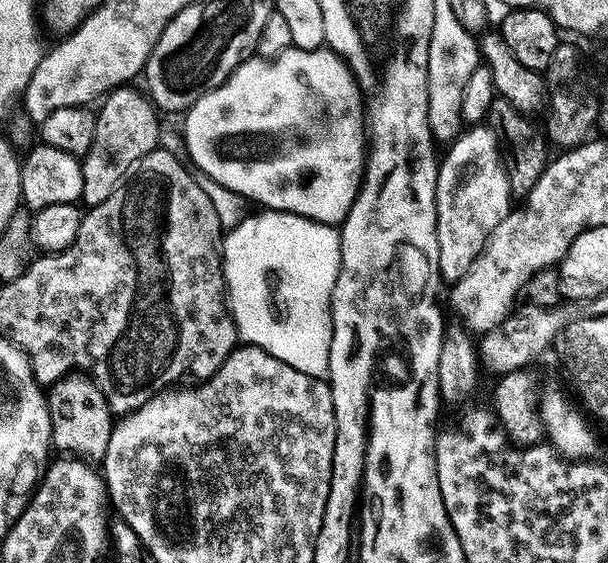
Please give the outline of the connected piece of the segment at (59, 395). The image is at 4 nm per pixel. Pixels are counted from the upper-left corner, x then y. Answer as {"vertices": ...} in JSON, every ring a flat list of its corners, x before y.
{"vertices":[[74,371,60,377,48,388,49,413,52,415,53,445,92,462,104,460,113,430,113,412,105,393,84,372]]}

